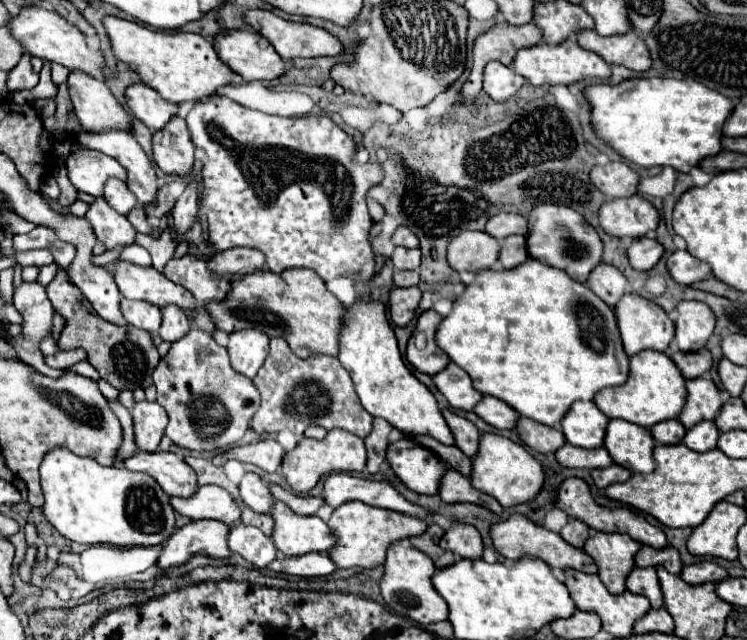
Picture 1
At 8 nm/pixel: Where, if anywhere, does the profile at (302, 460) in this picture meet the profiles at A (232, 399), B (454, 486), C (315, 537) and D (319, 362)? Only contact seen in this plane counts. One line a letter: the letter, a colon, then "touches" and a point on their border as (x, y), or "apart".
A: apart
B: apart
C: apart
D: touches (348, 432)

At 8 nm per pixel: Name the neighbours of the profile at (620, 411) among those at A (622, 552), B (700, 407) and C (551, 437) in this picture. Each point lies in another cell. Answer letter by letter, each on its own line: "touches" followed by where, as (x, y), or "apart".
A: apart
B: touches (685, 400)
C: apart

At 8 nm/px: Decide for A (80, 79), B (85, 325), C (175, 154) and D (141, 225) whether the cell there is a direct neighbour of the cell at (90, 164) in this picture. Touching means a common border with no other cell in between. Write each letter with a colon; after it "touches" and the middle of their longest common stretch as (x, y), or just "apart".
A: apart
B: apart
C: apart
D: apart

